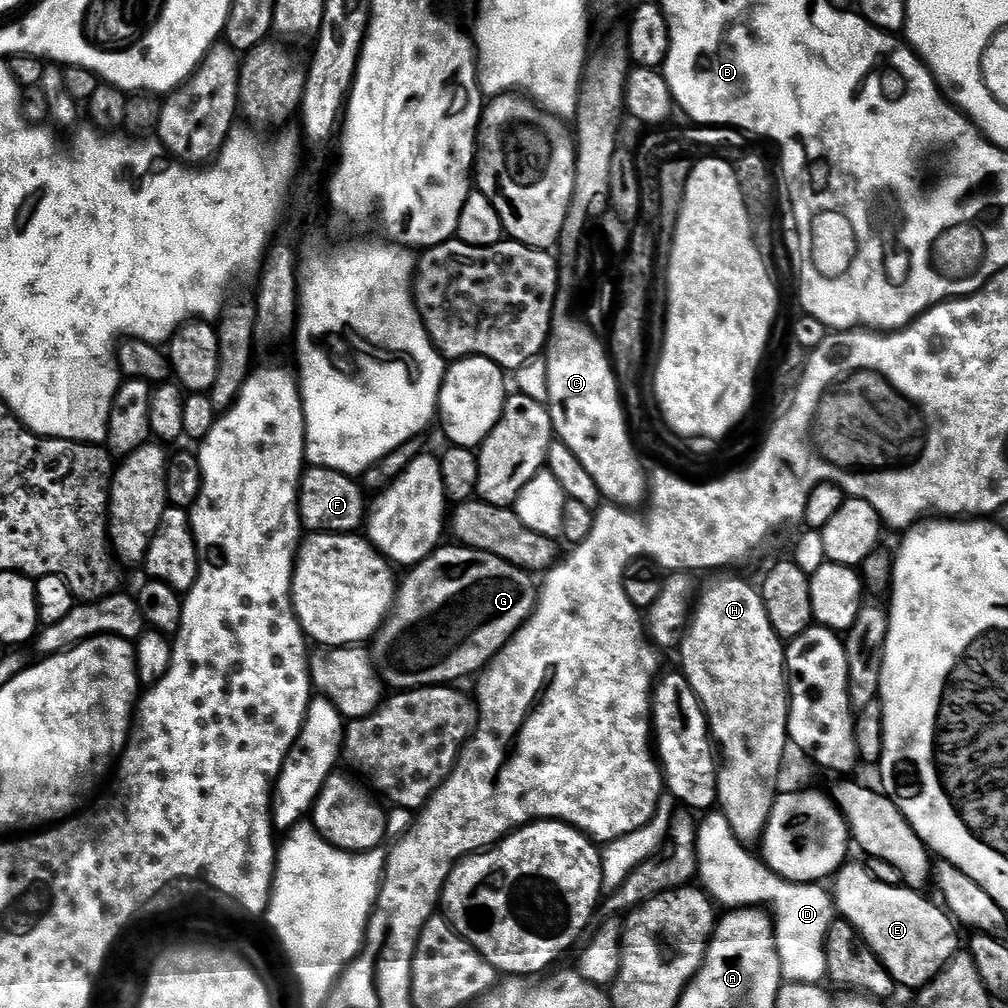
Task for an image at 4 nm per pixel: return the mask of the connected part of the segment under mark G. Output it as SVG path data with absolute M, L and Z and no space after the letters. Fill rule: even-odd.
M441 546L415 565L398 588L398 599L384 625L375 637L375 659L379 671L396 690L425 686L448 686L463 676L475 677L484 671L507 646L513 634L532 617L536 609L538 584L533 573L515 568L510 562L489 552L455 546Z

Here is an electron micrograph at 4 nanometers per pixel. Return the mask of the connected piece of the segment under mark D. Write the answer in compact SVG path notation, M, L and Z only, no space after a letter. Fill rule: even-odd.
M712 810L699 825L696 835L696 856L700 859L698 880L706 889L709 897L717 905L732 904L733 909L739 910L745 906L768 906L772 904L771 911L775 914L776 948L780 952L780 970L785 981L797 980L803 984L820 984L827 977L826 950L824 943L834 919L834 900L819 883L792 884L784 880L779 874L771 871L759 855L751 856L749 849L734 834L730 822L726 822L723 812Z

